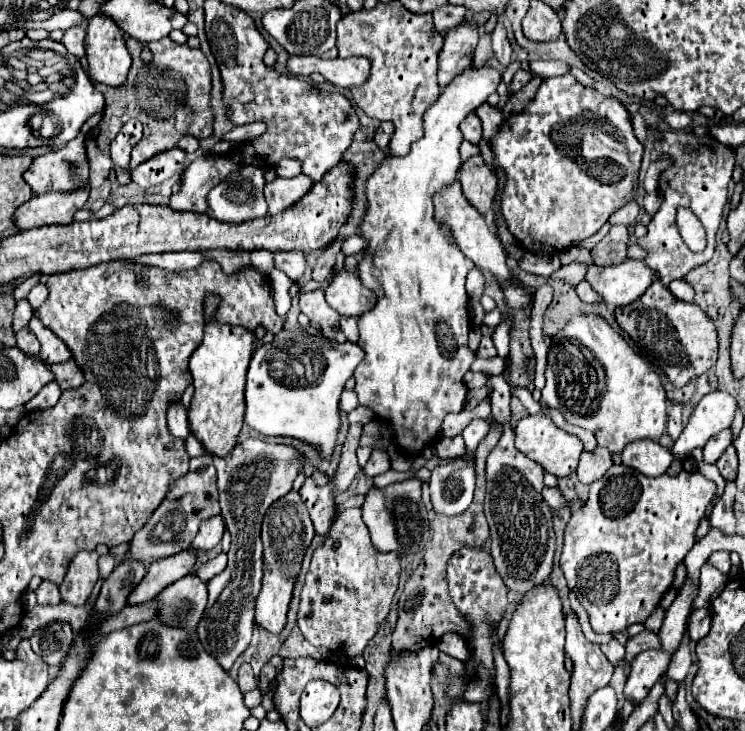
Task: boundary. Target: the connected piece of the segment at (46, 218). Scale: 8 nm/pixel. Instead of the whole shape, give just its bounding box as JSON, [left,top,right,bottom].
[15,186,89,230]

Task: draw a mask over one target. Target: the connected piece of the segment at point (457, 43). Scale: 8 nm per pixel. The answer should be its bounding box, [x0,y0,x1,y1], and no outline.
[439,22,479,88]

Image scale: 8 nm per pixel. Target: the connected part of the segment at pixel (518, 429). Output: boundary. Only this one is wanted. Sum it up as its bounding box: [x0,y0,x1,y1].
[515,414,583,476]

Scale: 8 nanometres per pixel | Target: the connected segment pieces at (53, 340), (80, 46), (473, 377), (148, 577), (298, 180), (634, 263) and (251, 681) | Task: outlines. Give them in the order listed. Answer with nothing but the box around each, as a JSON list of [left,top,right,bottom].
[[29,314,71,364],[61,26,85,58],[464,371,489,390],[127,550,195,606],[265,174,313,214],[585,260,655,308],[237,662,259,694]]

